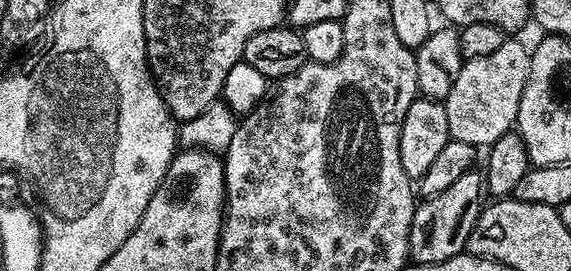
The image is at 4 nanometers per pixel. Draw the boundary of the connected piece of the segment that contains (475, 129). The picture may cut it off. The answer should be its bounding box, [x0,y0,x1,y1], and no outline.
[445,38,531,146]

